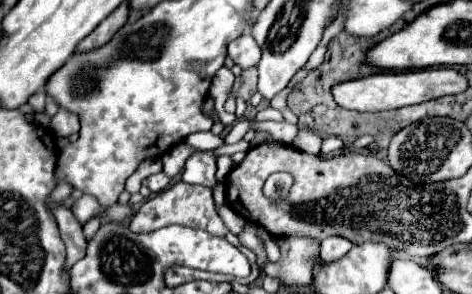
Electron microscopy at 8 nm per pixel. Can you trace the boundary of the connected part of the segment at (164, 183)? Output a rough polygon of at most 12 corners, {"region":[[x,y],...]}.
{"region":[[163,171],[145,179],[153,193],[169,187],[171,177]]}

